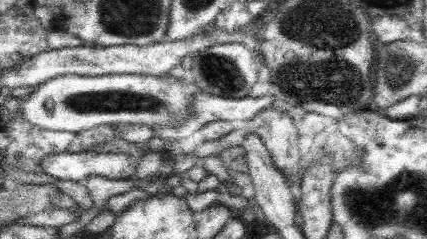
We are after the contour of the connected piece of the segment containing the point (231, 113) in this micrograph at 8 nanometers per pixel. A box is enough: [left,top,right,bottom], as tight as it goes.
[153,92,274,147]

